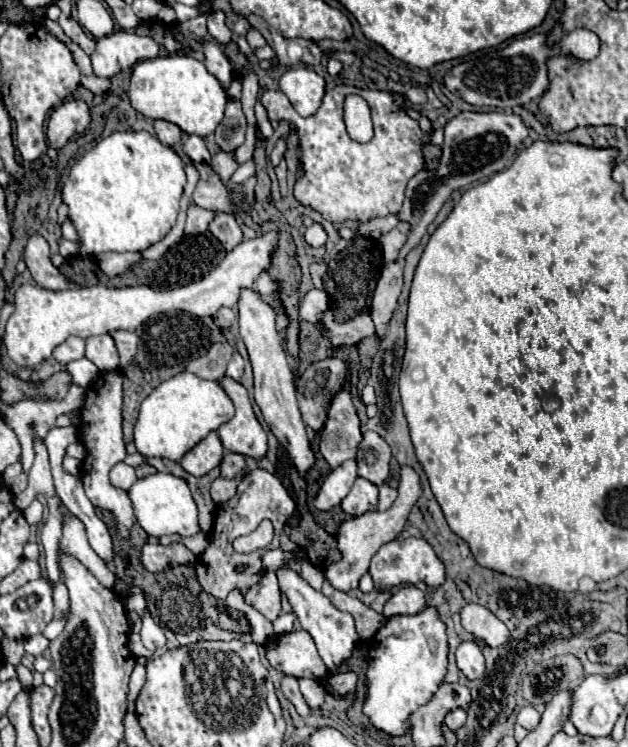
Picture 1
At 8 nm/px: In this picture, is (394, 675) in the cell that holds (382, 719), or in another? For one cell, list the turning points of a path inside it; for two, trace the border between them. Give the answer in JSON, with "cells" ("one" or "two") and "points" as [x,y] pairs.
{"cells":"one","points":[[383,693]]}

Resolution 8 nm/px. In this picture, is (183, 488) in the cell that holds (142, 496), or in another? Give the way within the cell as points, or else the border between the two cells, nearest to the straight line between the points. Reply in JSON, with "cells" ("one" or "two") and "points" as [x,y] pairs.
{"cells":"one","points":[[162,493]]}

